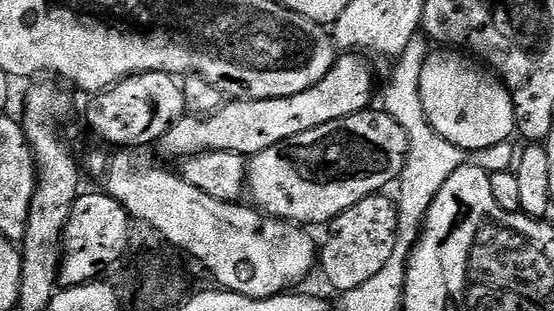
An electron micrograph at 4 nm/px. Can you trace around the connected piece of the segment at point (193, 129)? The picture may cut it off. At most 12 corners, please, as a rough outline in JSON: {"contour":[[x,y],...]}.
{"contour":[[342,54],[288,98],[230,100],[184,115],[156,151],[252,158],[371,107],[365,55]]}

